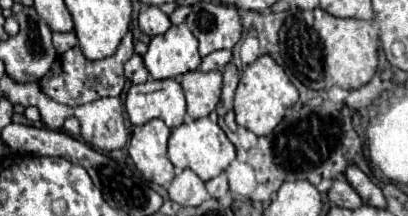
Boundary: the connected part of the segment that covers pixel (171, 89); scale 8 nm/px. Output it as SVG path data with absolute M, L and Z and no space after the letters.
M174 78L132 84L126 96L126 112L134 126L160 118L168 128L176 128L186 118L184 90Z

